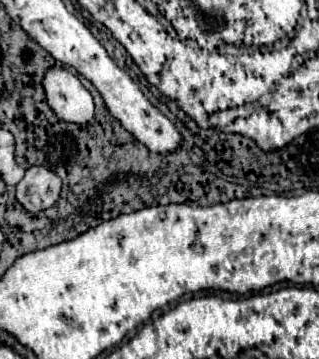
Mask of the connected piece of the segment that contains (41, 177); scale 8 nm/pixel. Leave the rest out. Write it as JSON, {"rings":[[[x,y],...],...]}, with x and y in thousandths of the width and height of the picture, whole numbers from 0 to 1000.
{"rings":[[[97,462],[53,513],[53,557],[91,591],[135,591],[160,579],[179,563],[185,535],[191,496],[141,462]]]}

